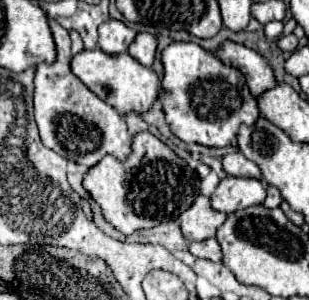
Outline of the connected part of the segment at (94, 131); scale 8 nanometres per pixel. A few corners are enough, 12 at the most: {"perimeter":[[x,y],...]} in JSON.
{"perimeter":[[49,19],[57,61],[35,69],[45,147],[93,167],[127,159],[123,117],[71,71],[71,39]]}

